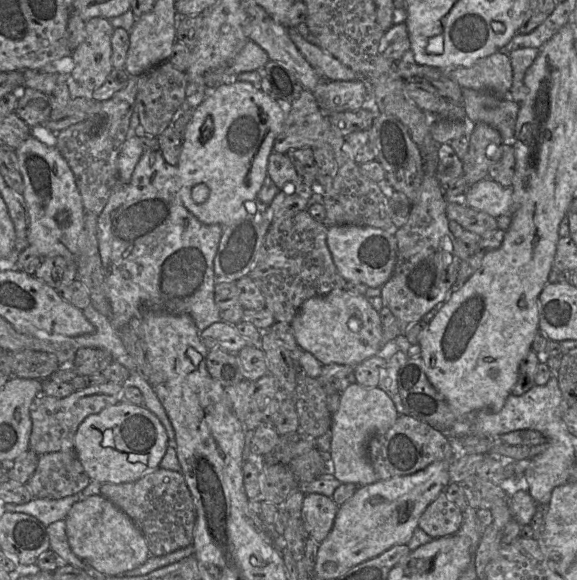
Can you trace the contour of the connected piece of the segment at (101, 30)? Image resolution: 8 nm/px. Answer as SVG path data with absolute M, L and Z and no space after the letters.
M96 17L85 22L85 40L70 55L74 63L71 75L82 87L94 91L114 69L111 45L114 29L106 18Z

